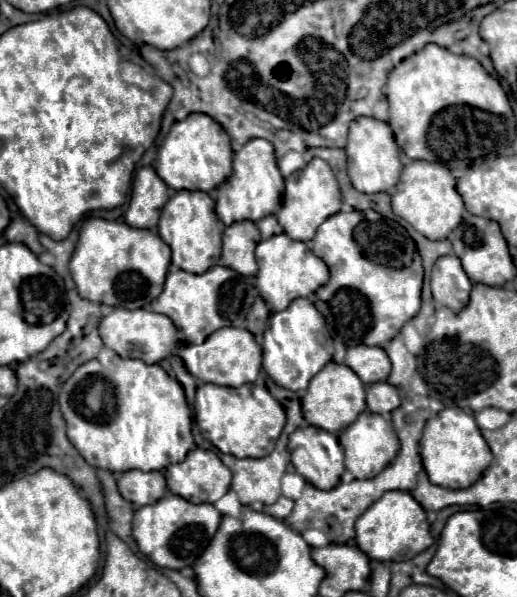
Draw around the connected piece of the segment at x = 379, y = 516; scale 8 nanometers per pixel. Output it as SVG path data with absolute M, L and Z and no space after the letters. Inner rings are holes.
M386 491L376 503L372 503L356 521L358 547L376 561L408 561L428 549L434 539L430 535L430 523L426 511L408 491Z

